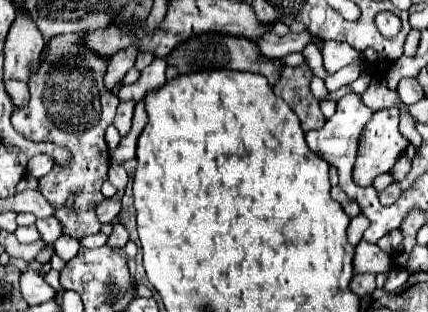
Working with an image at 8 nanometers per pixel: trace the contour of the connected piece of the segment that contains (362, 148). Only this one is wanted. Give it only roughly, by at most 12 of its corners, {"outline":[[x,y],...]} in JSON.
{"outline":[[373,113],[359,137],[353,181],[369,187],[405,151],[399,113]]}

